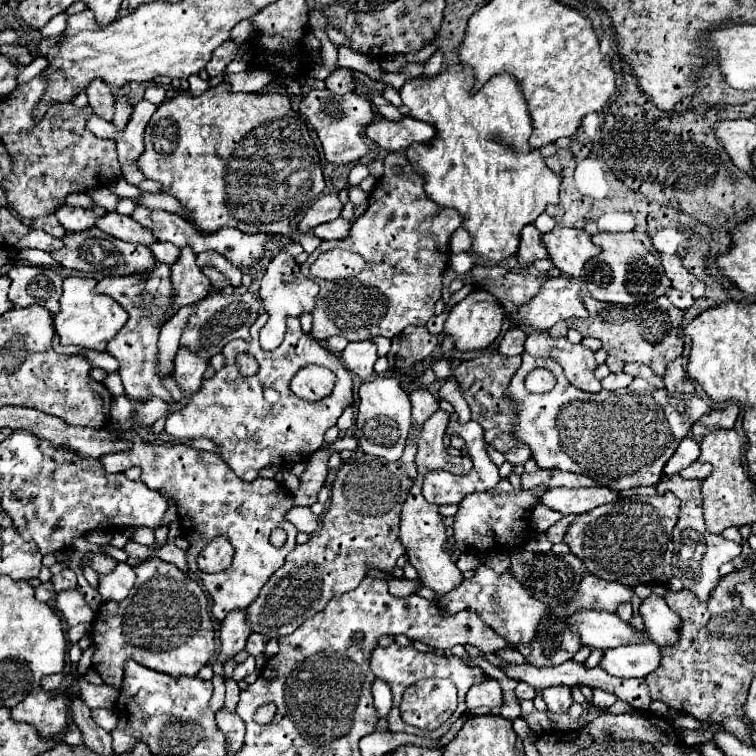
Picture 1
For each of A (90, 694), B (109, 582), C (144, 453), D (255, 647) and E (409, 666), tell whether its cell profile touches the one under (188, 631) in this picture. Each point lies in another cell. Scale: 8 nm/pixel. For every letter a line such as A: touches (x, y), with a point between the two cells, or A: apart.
A: touches (112, 686)
B: touches (130, 590)
C: touches (209, 601)
D: apart
E: apart

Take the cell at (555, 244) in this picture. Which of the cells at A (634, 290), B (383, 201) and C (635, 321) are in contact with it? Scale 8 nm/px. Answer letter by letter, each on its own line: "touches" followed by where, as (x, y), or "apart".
A: touches (592, 256)
B: apart
C: apart

